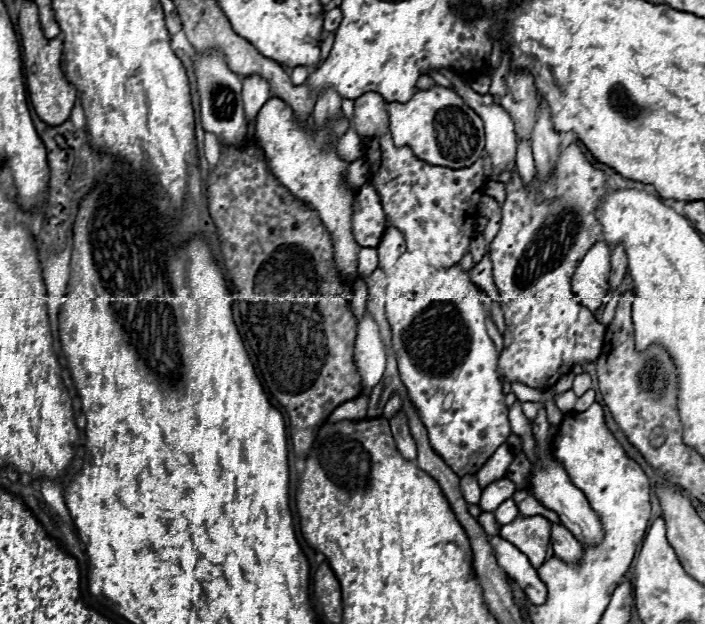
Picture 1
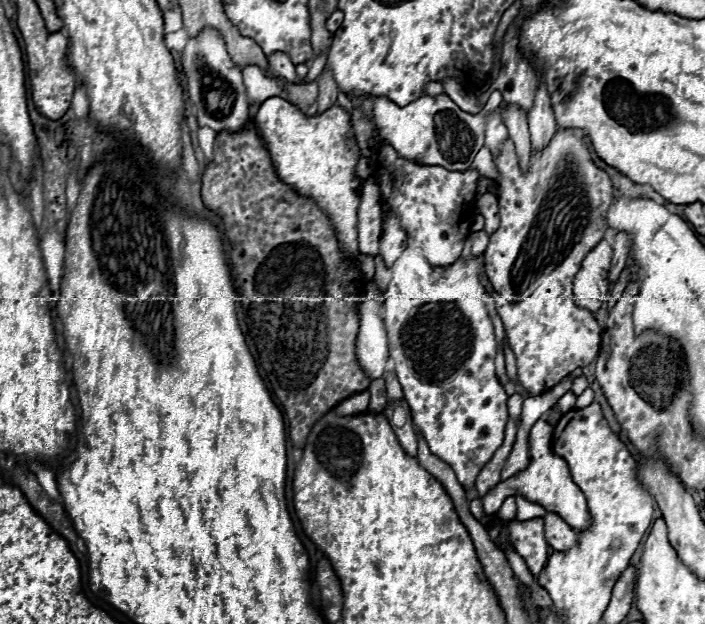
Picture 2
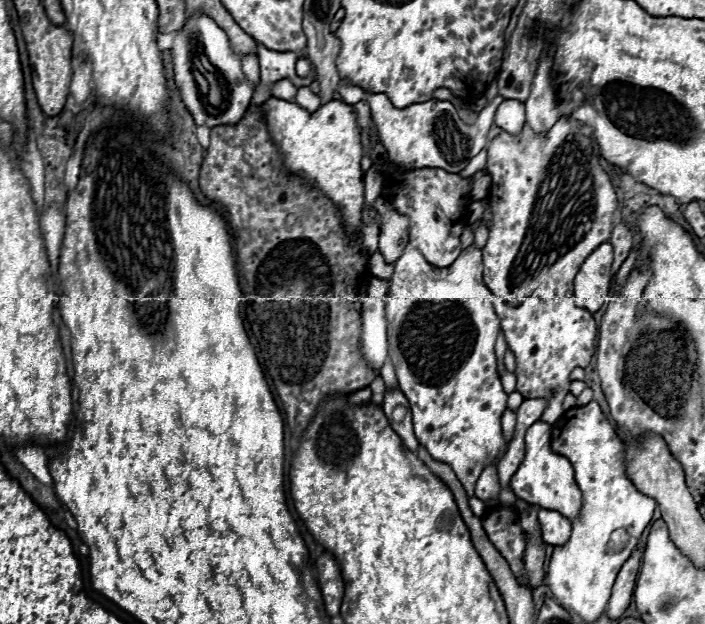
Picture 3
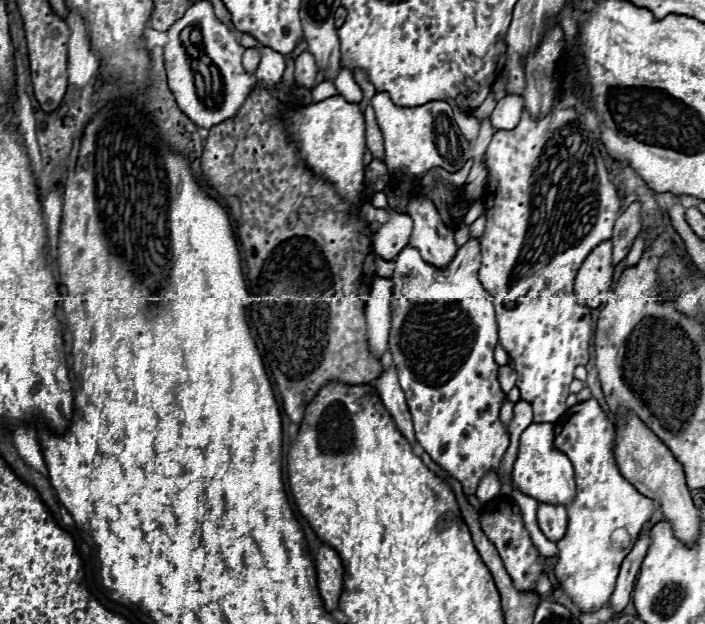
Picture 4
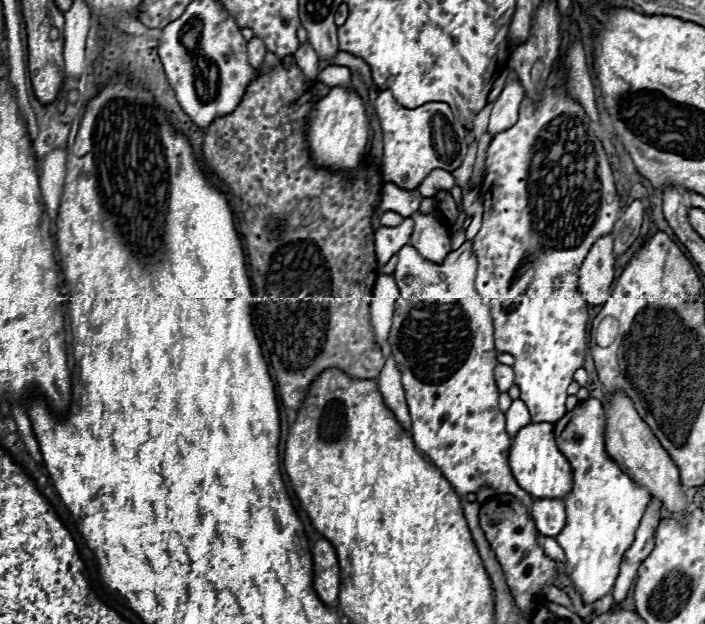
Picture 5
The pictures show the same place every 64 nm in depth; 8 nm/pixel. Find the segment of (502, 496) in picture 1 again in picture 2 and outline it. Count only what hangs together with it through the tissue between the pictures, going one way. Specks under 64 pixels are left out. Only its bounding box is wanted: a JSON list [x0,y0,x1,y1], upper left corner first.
[482,418,592,532]

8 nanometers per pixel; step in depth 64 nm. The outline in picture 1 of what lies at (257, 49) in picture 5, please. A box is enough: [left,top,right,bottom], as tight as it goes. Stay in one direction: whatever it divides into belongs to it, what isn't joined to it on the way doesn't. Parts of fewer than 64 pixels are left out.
[242,76,270,124]

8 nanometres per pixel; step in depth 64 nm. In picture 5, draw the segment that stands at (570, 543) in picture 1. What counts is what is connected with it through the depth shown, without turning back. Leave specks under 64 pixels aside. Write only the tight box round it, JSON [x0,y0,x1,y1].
[532,498,566,538]

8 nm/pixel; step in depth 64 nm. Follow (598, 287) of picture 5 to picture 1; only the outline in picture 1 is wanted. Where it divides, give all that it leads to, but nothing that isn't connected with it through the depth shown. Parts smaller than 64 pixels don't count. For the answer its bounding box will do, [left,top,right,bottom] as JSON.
[572,242,610,310]

